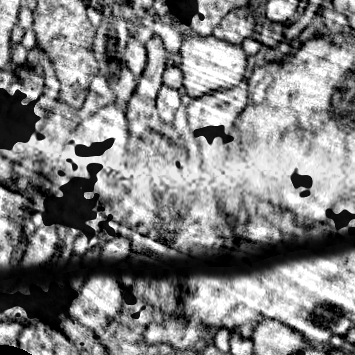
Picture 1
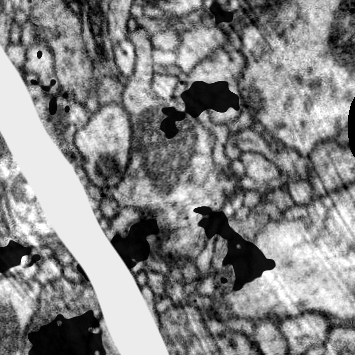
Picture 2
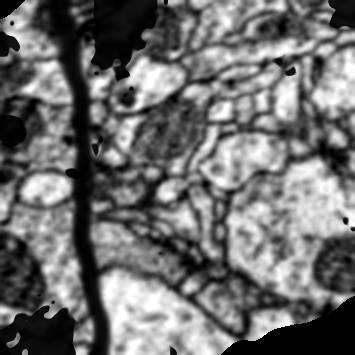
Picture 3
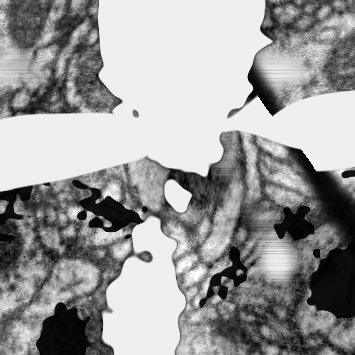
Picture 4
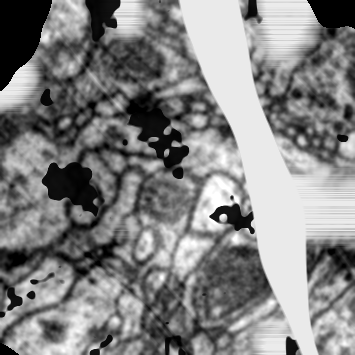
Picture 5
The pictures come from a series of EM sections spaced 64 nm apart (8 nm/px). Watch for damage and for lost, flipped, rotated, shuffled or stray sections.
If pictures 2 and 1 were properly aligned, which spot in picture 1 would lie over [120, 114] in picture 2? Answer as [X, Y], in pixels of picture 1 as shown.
[115, 125]

